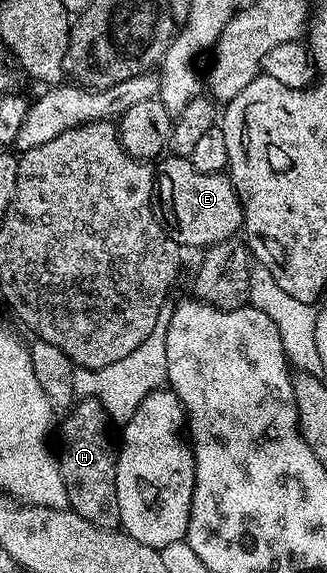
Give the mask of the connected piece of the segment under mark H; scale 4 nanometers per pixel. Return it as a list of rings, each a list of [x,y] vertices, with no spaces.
[[[84,398],[79,401],[67,413],[64,425],[59,425],[60,452],[58,448],[58,463],[62,474],[62,486],[66,486],[66,498],[68,508],[78,513],[86,522],[90,522],[95,528],[116,530],[120,528],[120,511],[118,510],[118,494],[116,493],[116,458],[118,455],[117,445],[112,445],[112,432],[108,415],[97,400]]]

